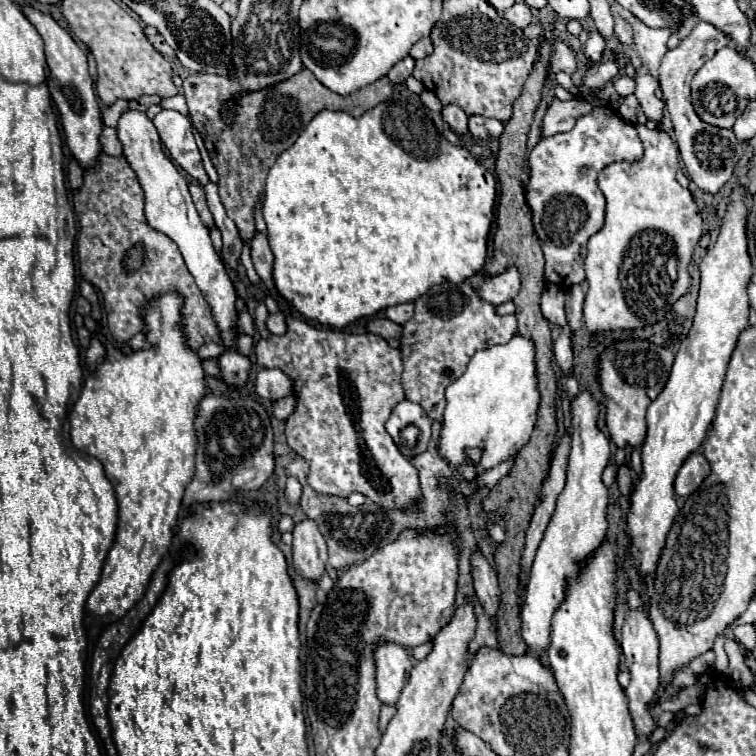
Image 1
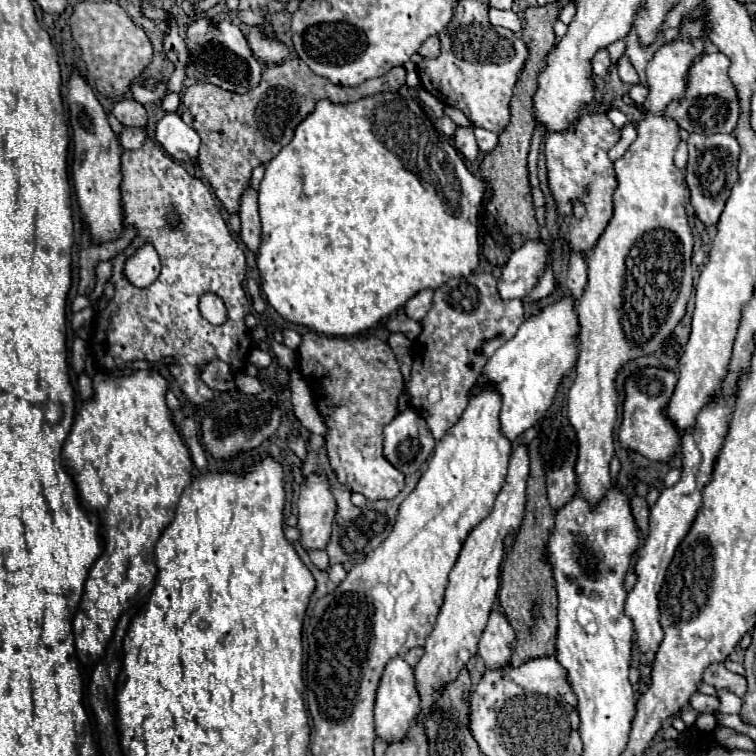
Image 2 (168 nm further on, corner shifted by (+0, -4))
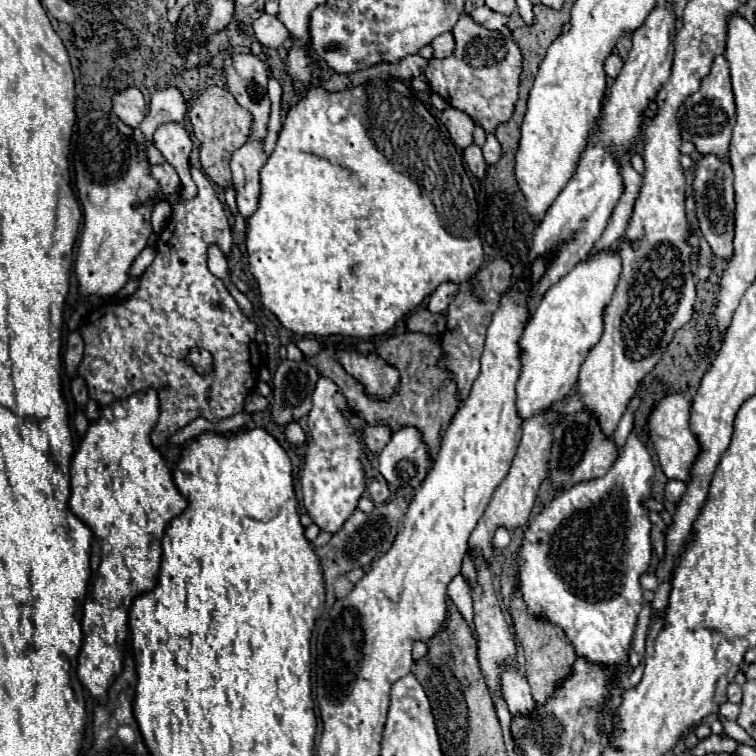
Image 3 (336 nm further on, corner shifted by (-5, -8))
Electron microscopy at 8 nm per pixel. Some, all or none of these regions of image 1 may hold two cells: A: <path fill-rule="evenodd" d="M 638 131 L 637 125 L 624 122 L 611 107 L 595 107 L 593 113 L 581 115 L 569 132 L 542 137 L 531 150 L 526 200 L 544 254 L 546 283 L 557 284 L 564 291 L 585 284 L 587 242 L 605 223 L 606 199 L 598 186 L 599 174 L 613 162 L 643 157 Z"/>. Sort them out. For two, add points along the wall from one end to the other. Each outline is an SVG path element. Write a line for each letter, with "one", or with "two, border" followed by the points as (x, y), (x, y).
A: one

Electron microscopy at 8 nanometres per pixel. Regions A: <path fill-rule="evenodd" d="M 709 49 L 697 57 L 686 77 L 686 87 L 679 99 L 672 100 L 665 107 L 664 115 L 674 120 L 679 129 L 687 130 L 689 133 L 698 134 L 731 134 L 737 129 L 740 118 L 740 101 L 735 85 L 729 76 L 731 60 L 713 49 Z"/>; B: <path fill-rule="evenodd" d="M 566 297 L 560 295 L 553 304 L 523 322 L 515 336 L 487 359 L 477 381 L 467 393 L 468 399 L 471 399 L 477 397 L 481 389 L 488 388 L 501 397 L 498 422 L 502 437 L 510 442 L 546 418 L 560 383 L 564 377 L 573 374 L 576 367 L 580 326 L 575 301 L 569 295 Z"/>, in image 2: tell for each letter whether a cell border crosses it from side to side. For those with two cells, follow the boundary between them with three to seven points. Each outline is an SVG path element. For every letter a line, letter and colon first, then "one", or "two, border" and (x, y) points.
A: one
B: one

